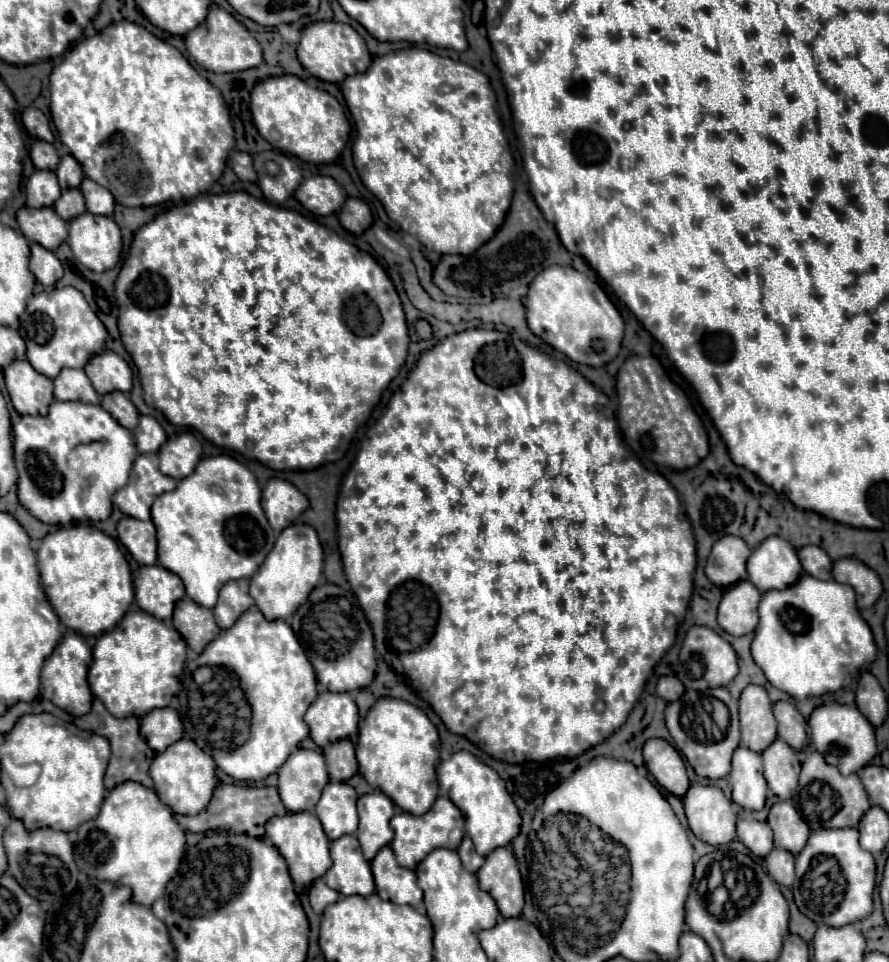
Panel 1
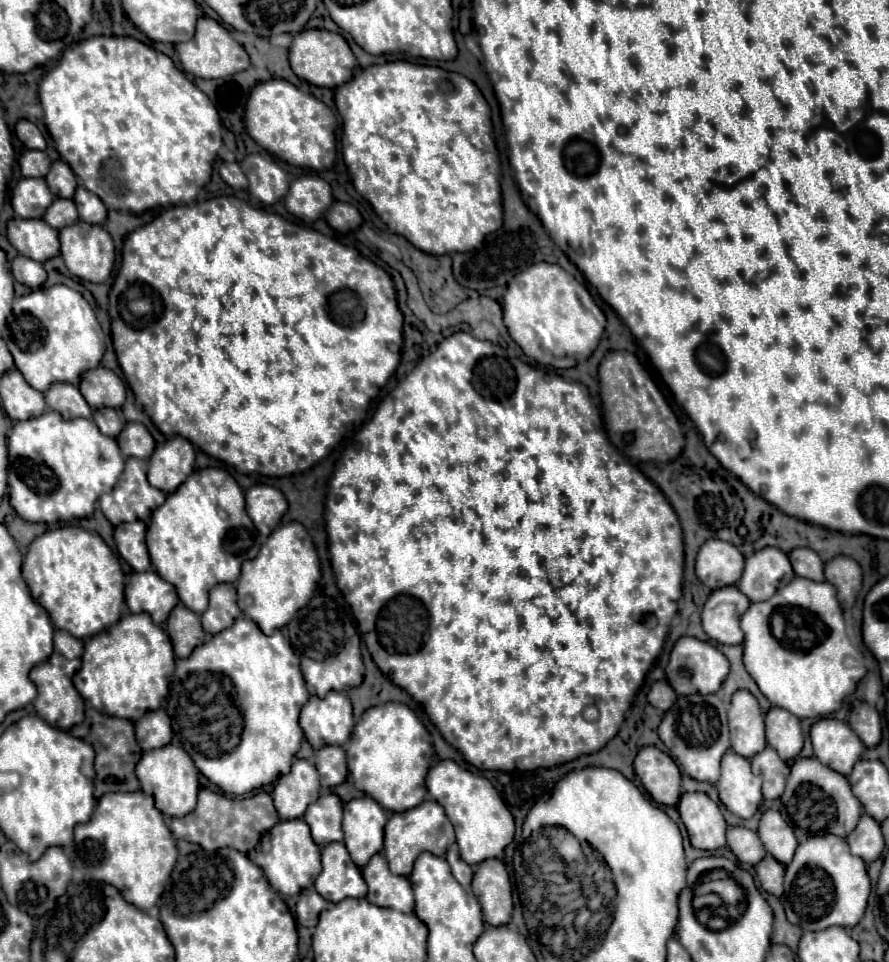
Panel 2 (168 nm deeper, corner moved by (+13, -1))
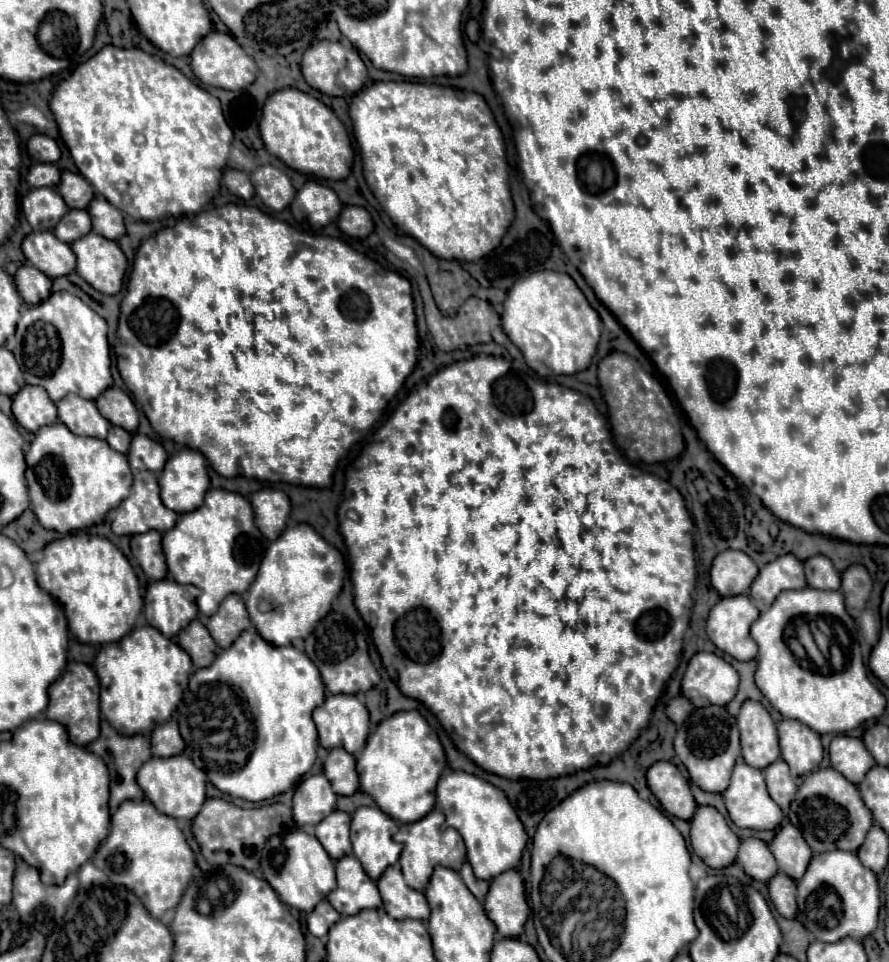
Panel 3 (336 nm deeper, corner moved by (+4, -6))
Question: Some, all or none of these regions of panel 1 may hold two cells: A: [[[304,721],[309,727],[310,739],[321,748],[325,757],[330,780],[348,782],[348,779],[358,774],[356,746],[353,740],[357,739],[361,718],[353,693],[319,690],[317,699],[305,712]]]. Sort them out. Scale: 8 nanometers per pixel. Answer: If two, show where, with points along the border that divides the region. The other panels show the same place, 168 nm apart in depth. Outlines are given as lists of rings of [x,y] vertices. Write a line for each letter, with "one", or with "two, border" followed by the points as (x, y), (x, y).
A: two, border (352, 740), (341, 738), (321, 749)

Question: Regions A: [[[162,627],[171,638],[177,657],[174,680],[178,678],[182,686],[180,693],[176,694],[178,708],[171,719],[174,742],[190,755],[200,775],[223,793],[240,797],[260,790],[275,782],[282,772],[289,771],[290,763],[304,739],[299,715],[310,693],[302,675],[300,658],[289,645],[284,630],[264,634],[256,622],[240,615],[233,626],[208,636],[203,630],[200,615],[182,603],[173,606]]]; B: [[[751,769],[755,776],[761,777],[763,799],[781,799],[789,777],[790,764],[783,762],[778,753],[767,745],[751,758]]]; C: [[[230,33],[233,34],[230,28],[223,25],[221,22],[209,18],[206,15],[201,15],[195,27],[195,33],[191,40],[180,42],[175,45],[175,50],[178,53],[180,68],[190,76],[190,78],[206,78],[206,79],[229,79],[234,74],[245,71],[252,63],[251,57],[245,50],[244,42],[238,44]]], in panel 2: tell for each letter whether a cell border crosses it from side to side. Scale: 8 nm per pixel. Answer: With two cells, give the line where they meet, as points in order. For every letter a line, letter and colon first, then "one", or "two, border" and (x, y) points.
A: two, border (208, 636), (188, 657), (177, 659)
B: one
C: one

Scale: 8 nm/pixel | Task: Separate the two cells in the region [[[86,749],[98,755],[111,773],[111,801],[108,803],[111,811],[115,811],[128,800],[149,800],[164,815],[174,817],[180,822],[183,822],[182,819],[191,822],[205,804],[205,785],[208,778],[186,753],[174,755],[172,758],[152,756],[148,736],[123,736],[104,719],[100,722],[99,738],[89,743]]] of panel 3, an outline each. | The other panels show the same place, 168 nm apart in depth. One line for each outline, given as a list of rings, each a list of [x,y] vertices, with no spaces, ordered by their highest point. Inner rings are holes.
[[[103,719],[100,722],[99,738],[89,743],[86,749],[89,752],[93,752],[94,755],[98,755],[98,758],[105,762],[109,773],[111,773],[111,801],[108,803],[111,811],[115,811],[122,803],[128,802],[128,800],[137,802],[146,800],[146,795],[143,794],[141,787],[139,787],[136,776],[143,763],[147,762],[152,756],[150,738],[148,736],[140,734],[123,736],[120,732],[114,730],[107,720]]]
[[[186,753],[174,755],[172,758],[151,756],[137,772],[136,780],[143,794],[146,795],[146,800],[153,803],[155,808],[164,815],[174,817],[180,822],[183,822],[182,819],[191,822],[205,804],[205,785],[208,778]]]

